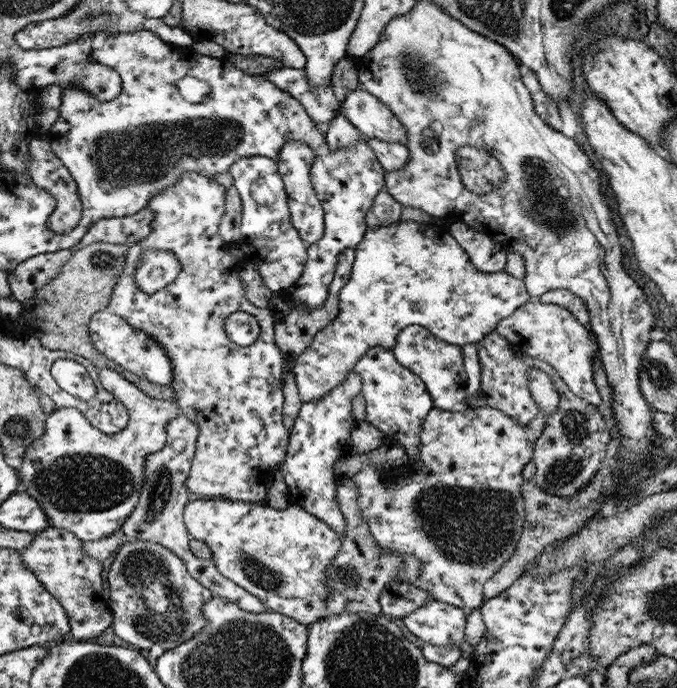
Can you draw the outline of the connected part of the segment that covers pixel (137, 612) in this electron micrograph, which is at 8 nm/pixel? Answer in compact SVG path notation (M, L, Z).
M129 540L116 552L115 560L108 568L106 580L110 592L108 605L112 617L112 630L118 638L122 638L130 645L150 649L154 644L158 644L164 650L173 649L189 641L207 623L201 608L206 601L213 598L214 594L188 574L186 565L179 556L161 544L147 540Z

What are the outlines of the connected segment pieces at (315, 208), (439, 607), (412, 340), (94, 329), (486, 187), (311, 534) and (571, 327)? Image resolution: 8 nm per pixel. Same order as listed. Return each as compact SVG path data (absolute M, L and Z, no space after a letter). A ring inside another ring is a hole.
M290 141L282 145L276 160L287 194L291 223L308 245L318 243L325 233L325 212L311 181L311 168L317 157L315 150L305 142Z
M431 597L424 606L402 617L402 622L406 630L410 630L426 644L457 644L461 650L461 658L470 661L475 647L465 639L466 617L466 610Z
M410 325L398 333L391 351L398 364L414 372L426 385L433 405L440 410L452 411L462 408L467 395L468 376L462 364L460 345L454 345L436 338L423 326Z
M104 309L94 314L89 323L89 335L98 352L117 362L126 370L158 385L169 385L172 382L172 378L174 378L173 364L157 340L143 330L130 326L110 310Z
M462 145L455 156L462 184L474 194L492 192L507 178L498 159L484 149Z
M201 497L187 503L183 510L183 519L189 536L194 540L206 542L210 547L215 567L234 584L259 598L268 610L279 612L307 626L328 615L326 601L332 590L327 581L326 569L340 552L342 538L324 521L308 514L299 506L278 510L263 502Z
M531 298L526 304L518 307L510 317L498 322L495 331L504 337L519 354L538 358L553 366L558 376L576 396L596 407L603 402L594 383L595 358L598 357L601 360L595 334L591 332L589 325L578 323L570 311Z

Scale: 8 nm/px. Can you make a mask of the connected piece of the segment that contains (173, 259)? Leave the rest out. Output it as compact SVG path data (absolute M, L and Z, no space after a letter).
M152 248L140 255L134 274L136 286L148 294L164 290L172 284L182 270L178 257L164 248Z

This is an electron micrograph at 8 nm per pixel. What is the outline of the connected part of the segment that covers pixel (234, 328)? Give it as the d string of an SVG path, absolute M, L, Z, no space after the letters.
M244 311L231 313L225 320L224 330L228 338L241 347L250 346L261 340L262 329L258 319Z

